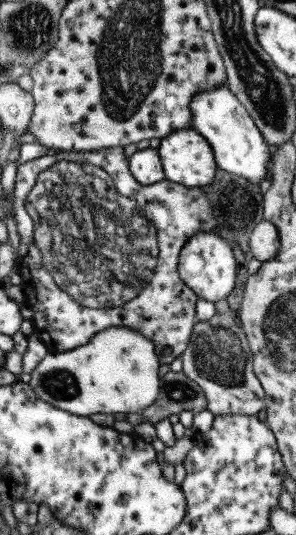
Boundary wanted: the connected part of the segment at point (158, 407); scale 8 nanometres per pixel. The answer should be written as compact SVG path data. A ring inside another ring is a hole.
M170 370L161 377L159 398L146 407L141 415L143 421L148 421L154 426L159 420L175 413L185 410L197 413L205 409L207 409L207 397L199 387L199 383L189 379L183 371Z

